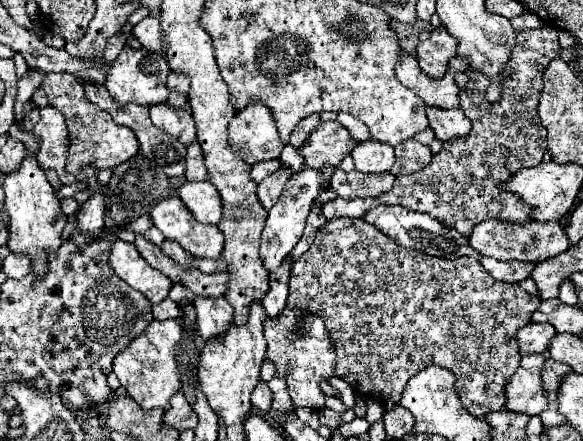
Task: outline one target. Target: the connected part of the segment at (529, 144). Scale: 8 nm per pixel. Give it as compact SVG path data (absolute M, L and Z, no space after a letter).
M542 26L516 32L516 48L510 52L510 58L500 72L504 82L500 90L502 98L498 102L488 102L484 96L492 80L478 70L466 70L468 82L464 88L460 88L460 106L472 122L468 136L442 142L442 150L432 156L426 168L412 176L396 178L394 188L380 198L336 198L324 204L324 216L328 220L340 216L360 218L366 210L378 204L400 204L414 212L436 218L442 226L458 230L466 238L472 234L474 226L484 220L504 220L512 224L536 222L532 218L532 208L518 194L506 192L504 184L518 170L542 162L546 152L546 128L538 118L542 76L548 64L560 56L560 52L562 48L554 28Z

